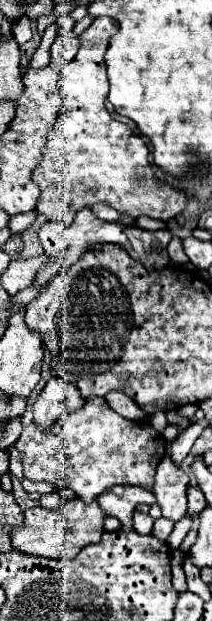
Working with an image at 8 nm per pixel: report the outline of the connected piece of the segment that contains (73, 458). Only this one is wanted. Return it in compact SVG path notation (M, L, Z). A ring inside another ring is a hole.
M104 397L86 399L82 409L62 415L52 425L52 429L40 429L40 425L30 423L22 429L16 447L24 453L24 477L32 481L48 481L54 487L70 487L84 503L92 503L100 493L112 489L112 485L136 485L152 491L156 465L166 453L166 441L160 433L152 429L148 421L128 421L120 417L116 411L108 407Z

